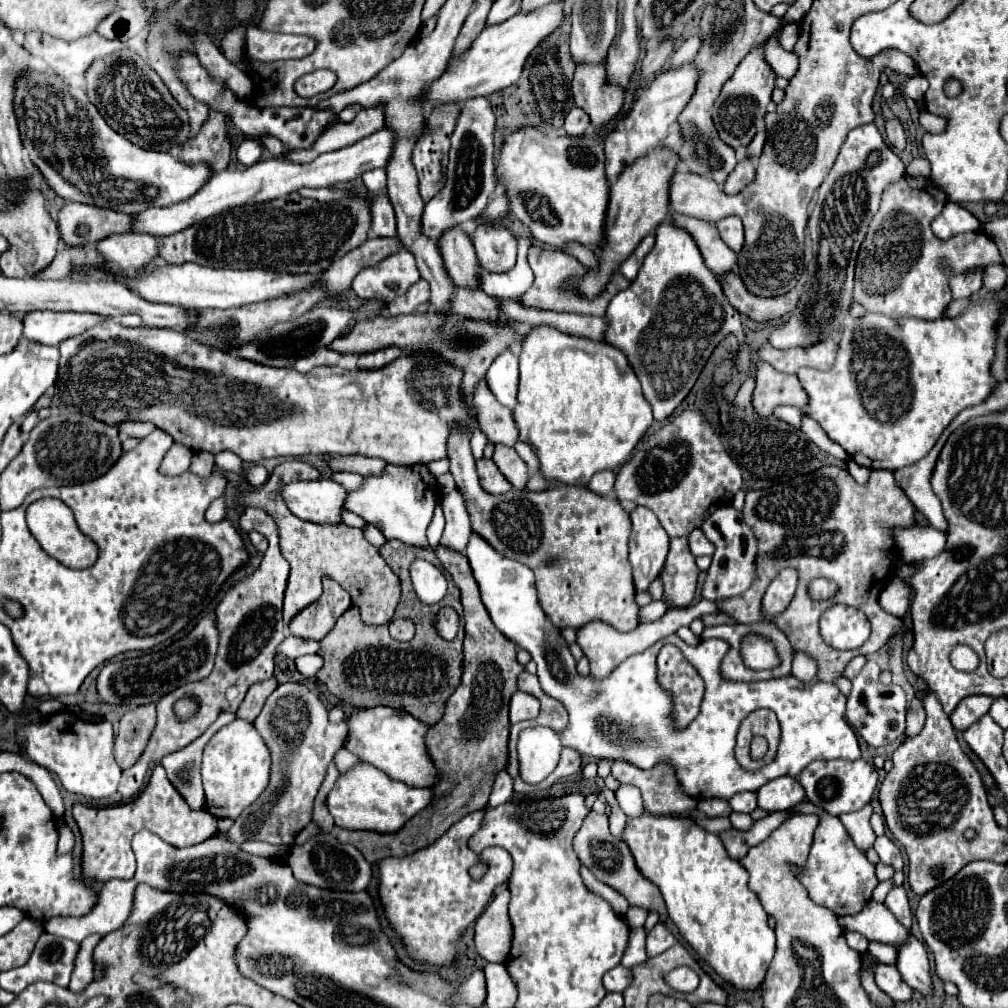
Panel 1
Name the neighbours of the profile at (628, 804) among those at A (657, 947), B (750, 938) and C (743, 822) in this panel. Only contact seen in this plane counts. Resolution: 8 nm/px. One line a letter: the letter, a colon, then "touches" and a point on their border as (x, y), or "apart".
A: apart
B: touches (636, 816)
C: apart

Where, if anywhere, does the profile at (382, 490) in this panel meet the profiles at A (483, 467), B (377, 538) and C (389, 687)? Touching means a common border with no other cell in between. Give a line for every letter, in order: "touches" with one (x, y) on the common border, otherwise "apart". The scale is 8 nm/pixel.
A: apart
B: touches (379, 530)
C: touches (408, 544)

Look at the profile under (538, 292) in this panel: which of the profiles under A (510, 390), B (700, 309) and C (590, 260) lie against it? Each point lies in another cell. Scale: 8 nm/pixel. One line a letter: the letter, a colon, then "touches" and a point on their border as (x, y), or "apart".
A: apart
B: touches (614, 296)
C: touches (575, 258)

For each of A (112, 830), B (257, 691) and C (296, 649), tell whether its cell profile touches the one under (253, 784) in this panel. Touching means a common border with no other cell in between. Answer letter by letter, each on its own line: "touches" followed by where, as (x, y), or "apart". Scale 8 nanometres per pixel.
A: touches (210, 813)
B: touches (244, 719)
C: apart

